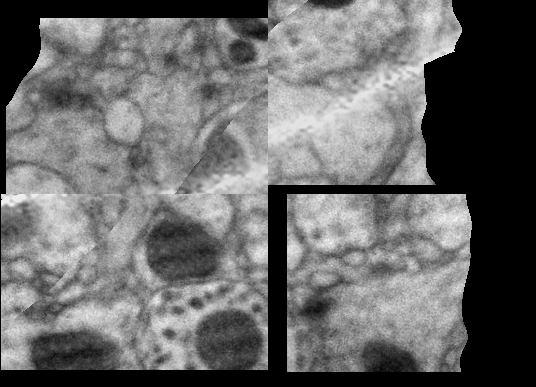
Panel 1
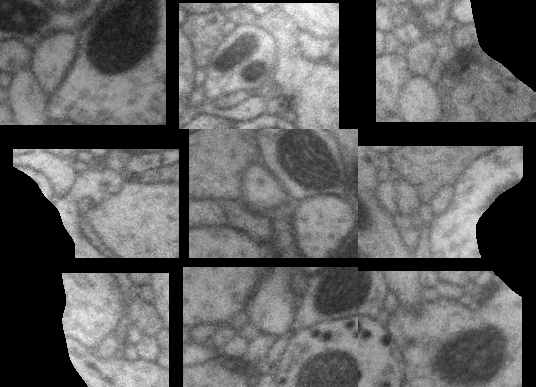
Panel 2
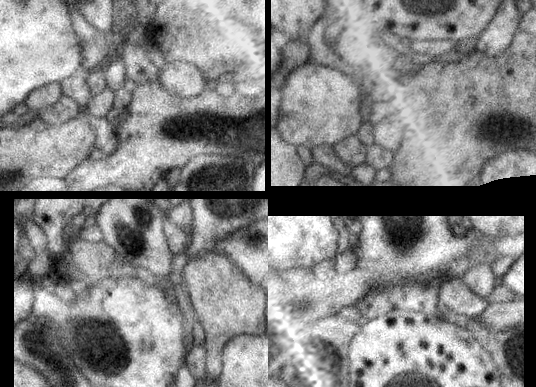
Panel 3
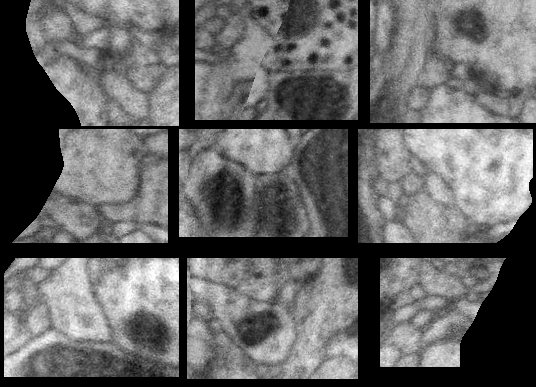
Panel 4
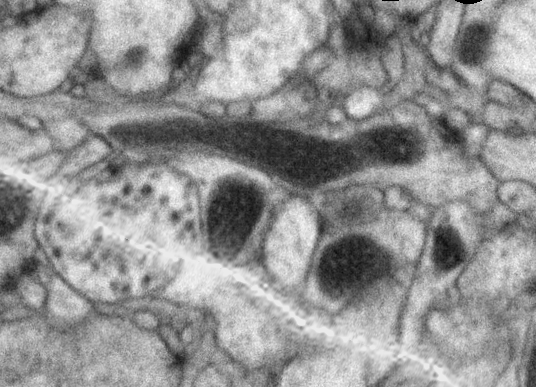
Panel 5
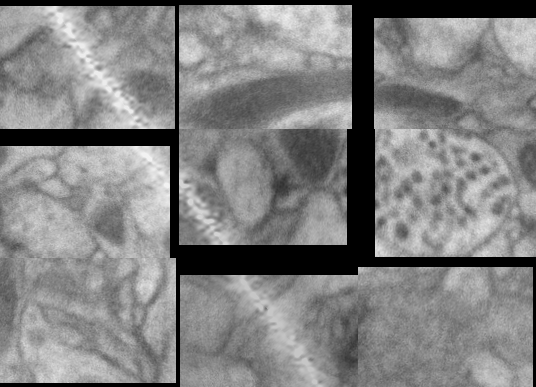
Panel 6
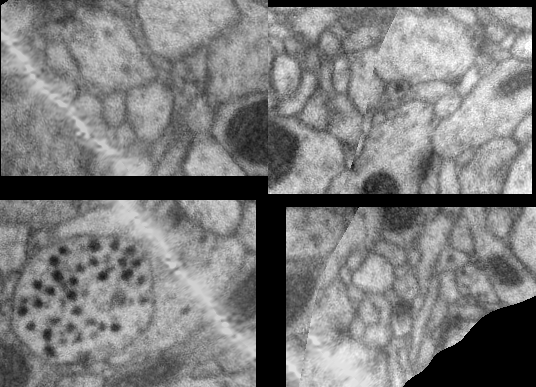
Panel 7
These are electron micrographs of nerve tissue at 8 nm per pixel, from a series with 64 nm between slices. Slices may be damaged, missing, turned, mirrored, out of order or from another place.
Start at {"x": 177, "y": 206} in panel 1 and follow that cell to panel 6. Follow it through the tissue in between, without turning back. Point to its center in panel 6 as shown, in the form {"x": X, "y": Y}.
{"x": 248, "y": 182}

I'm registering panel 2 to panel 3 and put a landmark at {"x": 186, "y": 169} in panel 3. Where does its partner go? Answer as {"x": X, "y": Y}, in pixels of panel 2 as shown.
{"x": 290, "y": 125}

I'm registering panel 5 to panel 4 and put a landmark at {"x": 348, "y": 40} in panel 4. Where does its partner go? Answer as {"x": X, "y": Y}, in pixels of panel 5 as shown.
{"x": 168, "y": 192}

